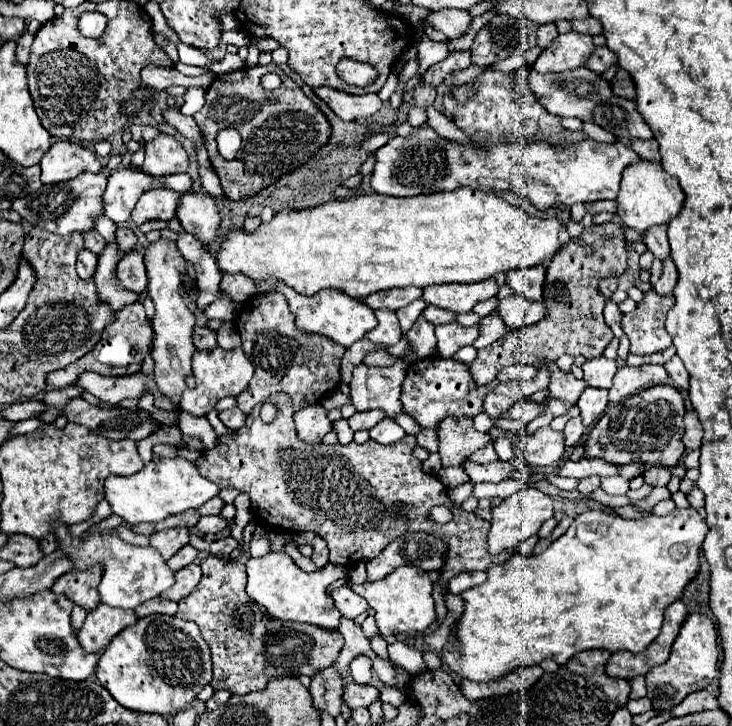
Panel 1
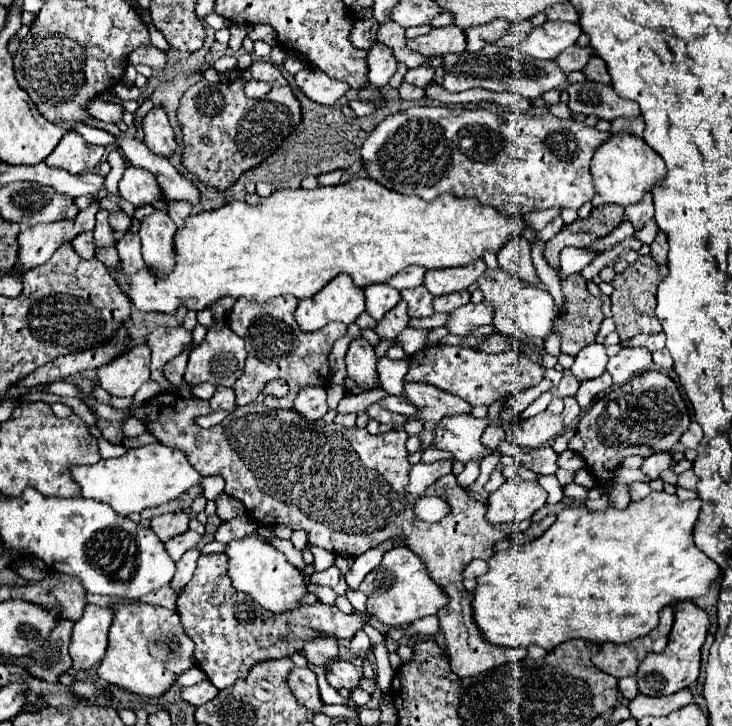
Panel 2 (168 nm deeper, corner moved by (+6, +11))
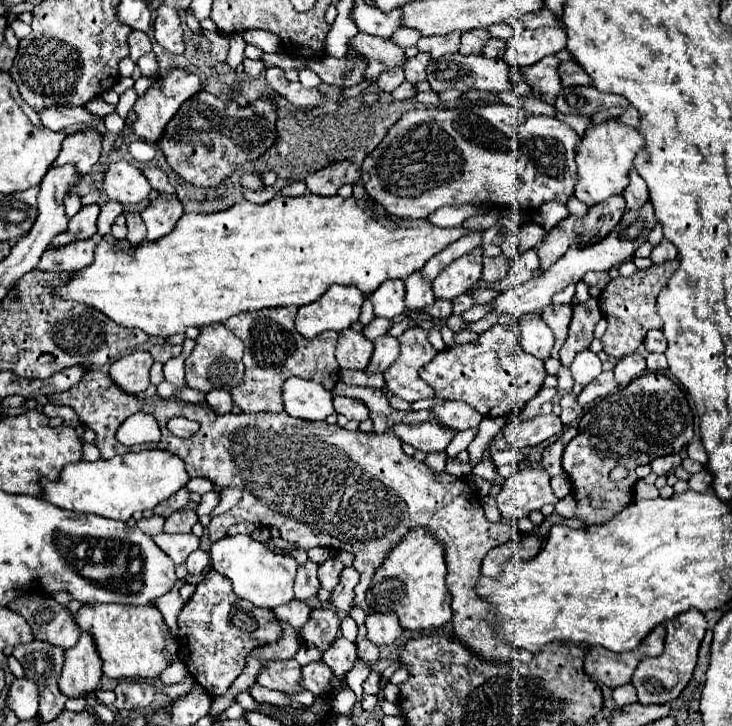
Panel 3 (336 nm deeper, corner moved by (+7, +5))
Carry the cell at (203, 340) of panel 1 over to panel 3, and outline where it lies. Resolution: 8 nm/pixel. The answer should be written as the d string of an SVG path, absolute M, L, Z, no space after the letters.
M154 344L150 346L150 354L156 362L168 362L174 356L180 356L182 346L172 346L172 344Z

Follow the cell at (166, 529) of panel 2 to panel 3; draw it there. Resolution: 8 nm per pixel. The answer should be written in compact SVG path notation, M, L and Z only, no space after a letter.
M184 508L180 512L174 512L172 516L166 518L164 532L168 534L178 534L178 532L190 532L190 528L198 522L198 516L192 508Z

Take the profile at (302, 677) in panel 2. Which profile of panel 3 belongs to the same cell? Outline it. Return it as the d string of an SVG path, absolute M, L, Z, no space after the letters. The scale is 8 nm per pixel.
M294 658L288 662L270 662L258 674L258 684L272 688L272 690L286 692L288 696L304 692L300 680L302 680L302 670Z

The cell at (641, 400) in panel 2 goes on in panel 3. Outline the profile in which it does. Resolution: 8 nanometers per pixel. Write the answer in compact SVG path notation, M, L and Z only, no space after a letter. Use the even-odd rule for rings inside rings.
M652 372L644 374L642 378L636 378L626 388L622 388L616 394L610 394L602 398L598 404L594 404L578 422L578 434L570 440L566 446L566 452L562 454L562 466L572 482L574 498L578 500L576 518L584 520L586 524L598 524L610 520L614 514L618 514L624 506L634 502L634 482L636 482L636 468L640 464L650 464L658 456L680 452L684 446L688 446L694 438L694 416L690 410L690 404L680 390L676 382L672 382L668 376ZM616 466L624 466L628 470L628 476L620 482L610 480L610 472Z

